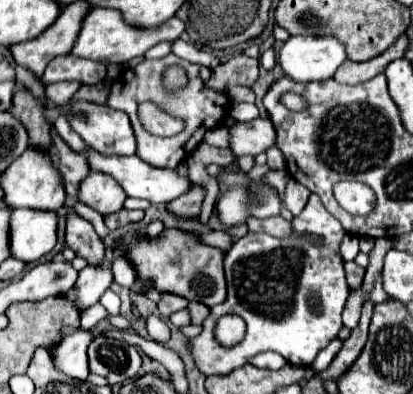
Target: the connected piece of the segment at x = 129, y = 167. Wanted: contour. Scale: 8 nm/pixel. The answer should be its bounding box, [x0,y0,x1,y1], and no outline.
[55,116,191,204]

